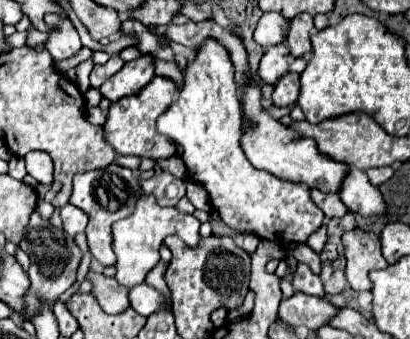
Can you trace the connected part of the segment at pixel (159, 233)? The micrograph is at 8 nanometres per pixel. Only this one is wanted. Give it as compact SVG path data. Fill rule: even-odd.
M143 194L137 200L135 210L127 218L117 220L113 224L113 250L117 254L115 280L125 288L133 288L133 286L141 284L145 280L147 272L159 262L159 248L161 248L163 240L167 236L175 234L187 246L197 246L197 242L199 242L199 226L201 226L201 222L193 214L183 214L177 208L159 206L153 196Z

